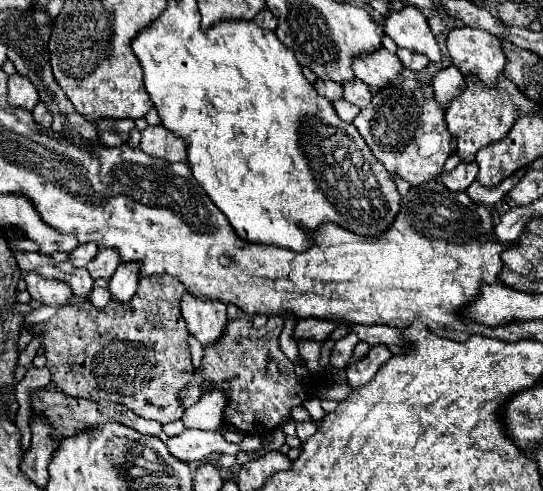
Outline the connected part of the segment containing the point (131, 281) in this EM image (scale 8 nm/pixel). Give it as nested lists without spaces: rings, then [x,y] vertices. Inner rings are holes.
[[[120,264],[108,284],[112,300],[118,304],[128,302],[136,292],[138,278],[138,264]]]

